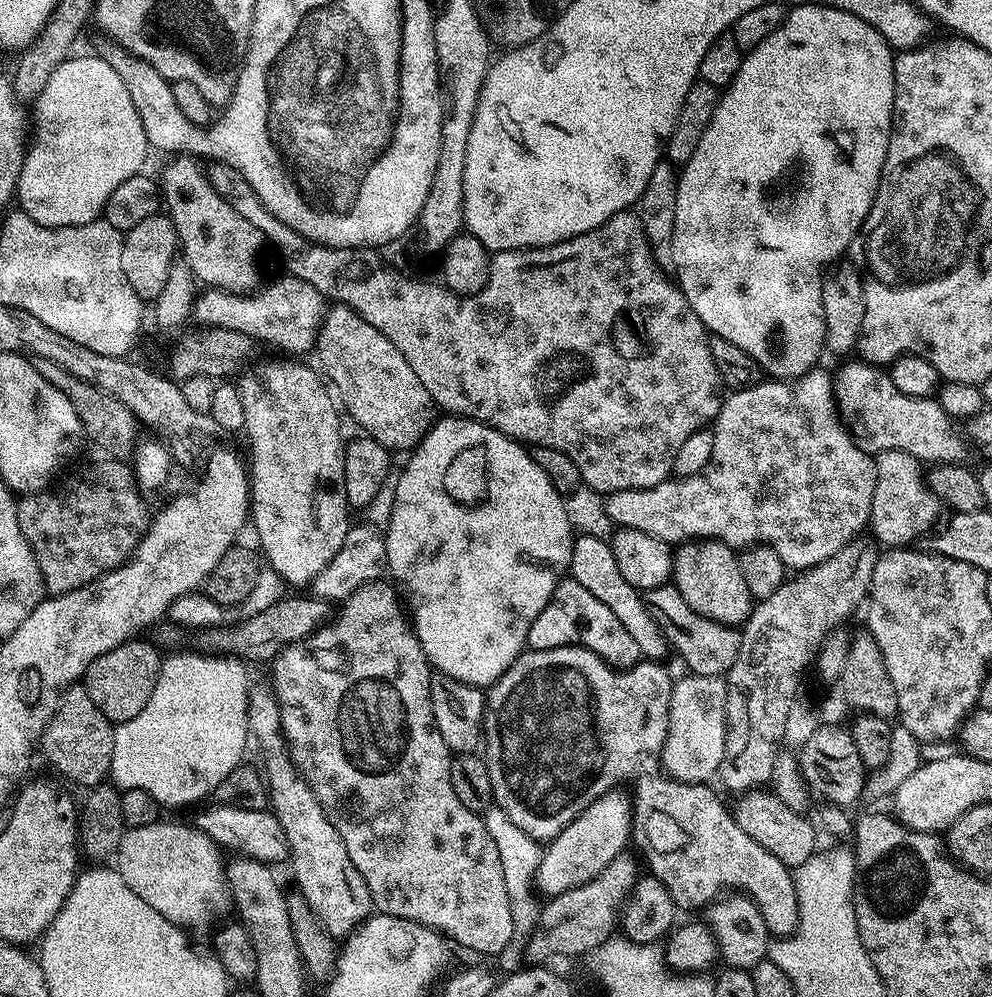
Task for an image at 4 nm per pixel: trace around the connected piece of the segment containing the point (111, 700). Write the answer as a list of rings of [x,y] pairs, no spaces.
[[[145,638],[127,640],[124,644],[114,646],[106,654],[94,658],[84,672],[82,683],[90,694],[94,706],[106,714],[113,726],[122,722],[130,722],[137,714],[142,714],[146,702],[150,702],[150,694],[154,694],[154,686],[158,682],[158,674],[162,663],[162,655]]]

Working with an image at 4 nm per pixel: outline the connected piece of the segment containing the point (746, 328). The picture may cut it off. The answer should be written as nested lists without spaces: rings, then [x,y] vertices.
[[[800,4],[784,17],[782,26],[770,34],[770,38],[758,42],[747,52],[738,74],[723,89],[714,118],[698,142],[698,150],[690,162],[682,165],[676,181],[676,213],[674,214],[674,238],[672,239],[672,263],[676,268],[675,283],[690,302],[694,314],[714,336],[734,342],[746,354],[756,360],[761,373],[778,380],[794,380],[804,376],[821,363],[820,352],[824,346],[824,315],[822,314],[822,277],[833,262],[841,259],[851,249],[852,239],[860,231],[866,214],[876,197],[882,166],[886,162],[886,150],[892,133],[894,110],[894,50],[862,18],[846,10],[816,4]]]

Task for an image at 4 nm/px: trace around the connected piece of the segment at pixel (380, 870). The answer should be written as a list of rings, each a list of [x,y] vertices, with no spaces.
[[[379,579],[359,588],[353,596],[343,601],[344,618],[313,633],[306,640],[288,645],[271,661],[270,678],[280,702],[284,739],[292,753],[296,769],[304,775],[304,781],[308,783],[310,790],[314,790],[326,818],[330,818],[334,830],[338,830],[338,838],[346,842],[346,854],[350,854],[354,870],[362,874],[366,890],[370,890],[373,909],[385,916],[409,920],[422,925],[423,928],[437,930],[445,937],[453,936],[462,947],[469,948],[480,956],[496,958],[502,950],[508,949],[514,940],[510,898],[507,896],[506,879],[502,874],[498,850],[494,838],[490,838],[487,833],[483,815],[466,810],[466,806],[462,806],[462,802],[458,802],[458,797],[454,794],[454,786],[450,783],[450,749],[446,746],[438,726],[432,723],[430,682],[434,672],[402,607],[397,589],[391,583],[384,583],[383,579]]]

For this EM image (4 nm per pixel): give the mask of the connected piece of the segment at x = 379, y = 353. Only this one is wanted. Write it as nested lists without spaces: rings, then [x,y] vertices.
[[[333,303],[325,311],[316,333],[314,356],[320,359],[322,372],[324,367],[327,383],[338,393],[343,411],[352,415],[363,435],[371,436],[383,448],[407,453],[432,428],[434,405],[426,386],[418,382],[418,374],[410,370],[410,362],[402,358],[398,346],[354,310]]]

